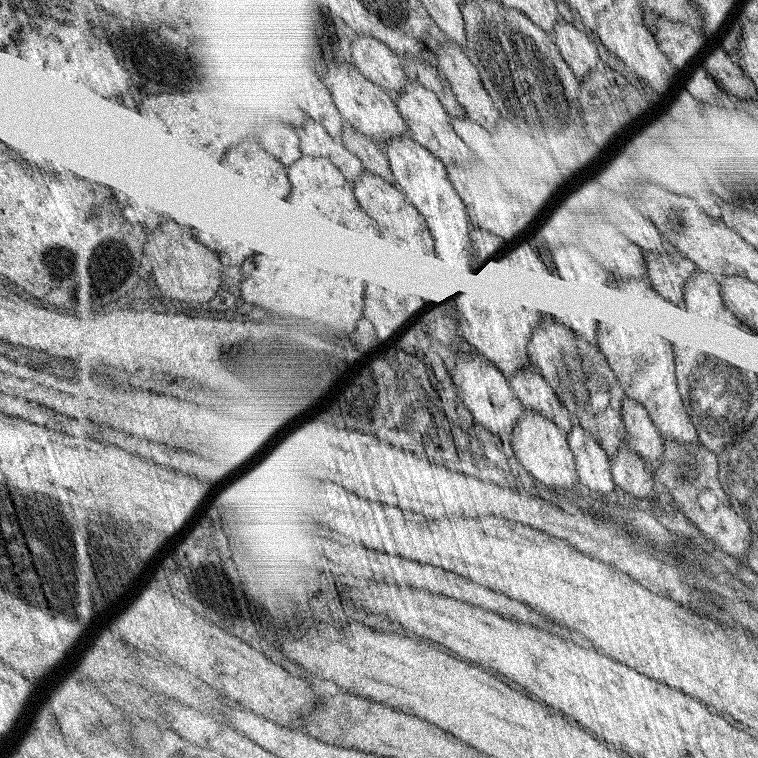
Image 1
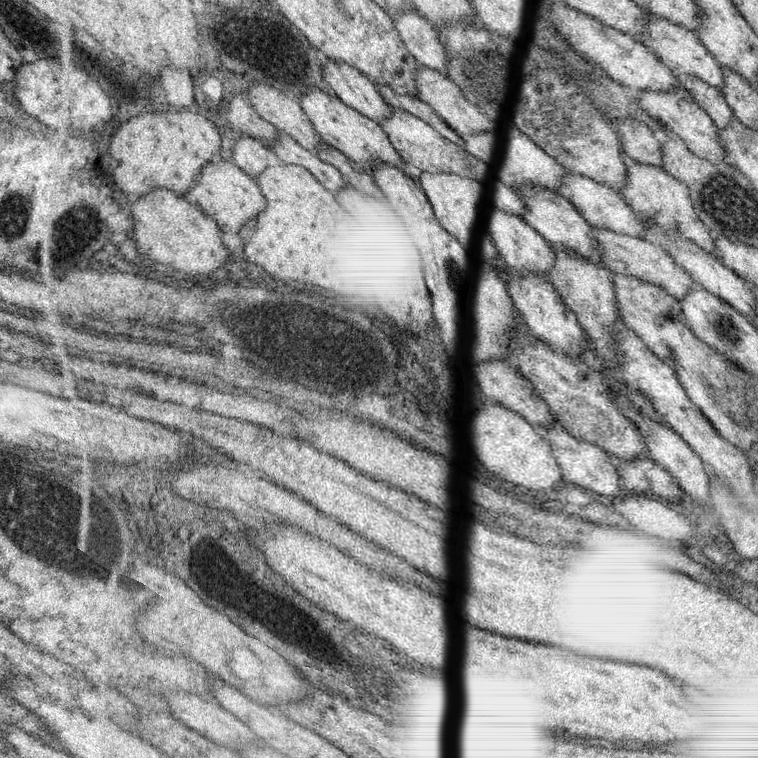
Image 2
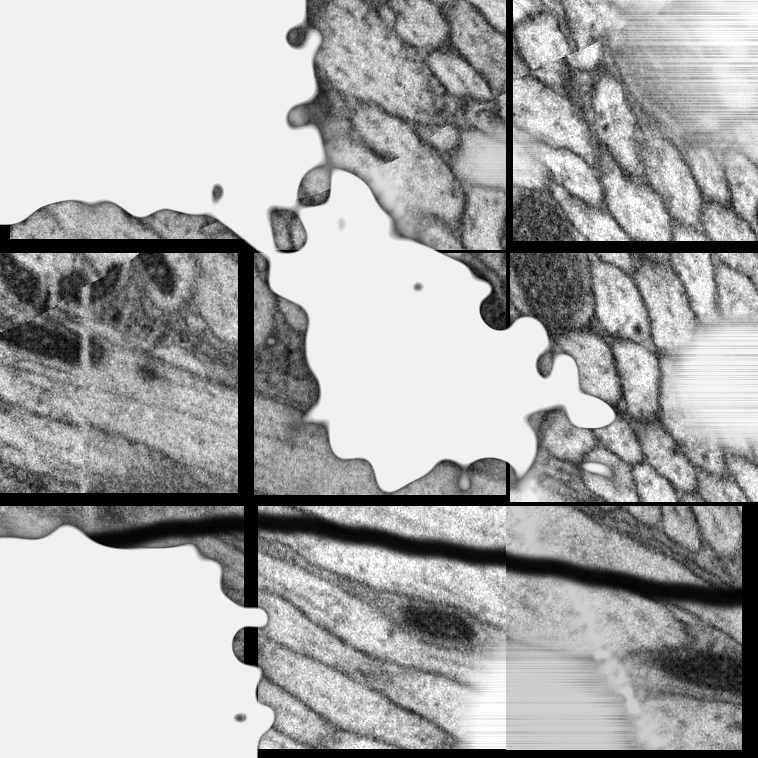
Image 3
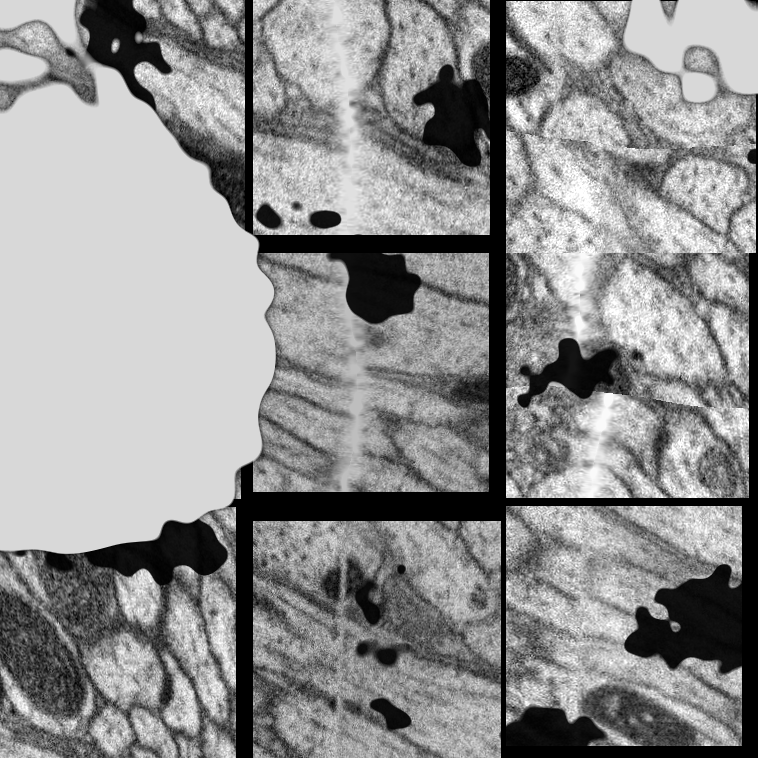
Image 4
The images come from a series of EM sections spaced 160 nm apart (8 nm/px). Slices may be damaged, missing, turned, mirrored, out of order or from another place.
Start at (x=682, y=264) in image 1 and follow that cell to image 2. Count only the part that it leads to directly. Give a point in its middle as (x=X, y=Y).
(x=643, y=303)

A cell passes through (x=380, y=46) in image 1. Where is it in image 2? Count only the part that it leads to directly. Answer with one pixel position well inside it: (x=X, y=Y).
(x=355, y=89)

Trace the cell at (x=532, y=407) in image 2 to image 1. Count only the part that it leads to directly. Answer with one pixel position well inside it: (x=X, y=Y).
(x=534, y=393)

